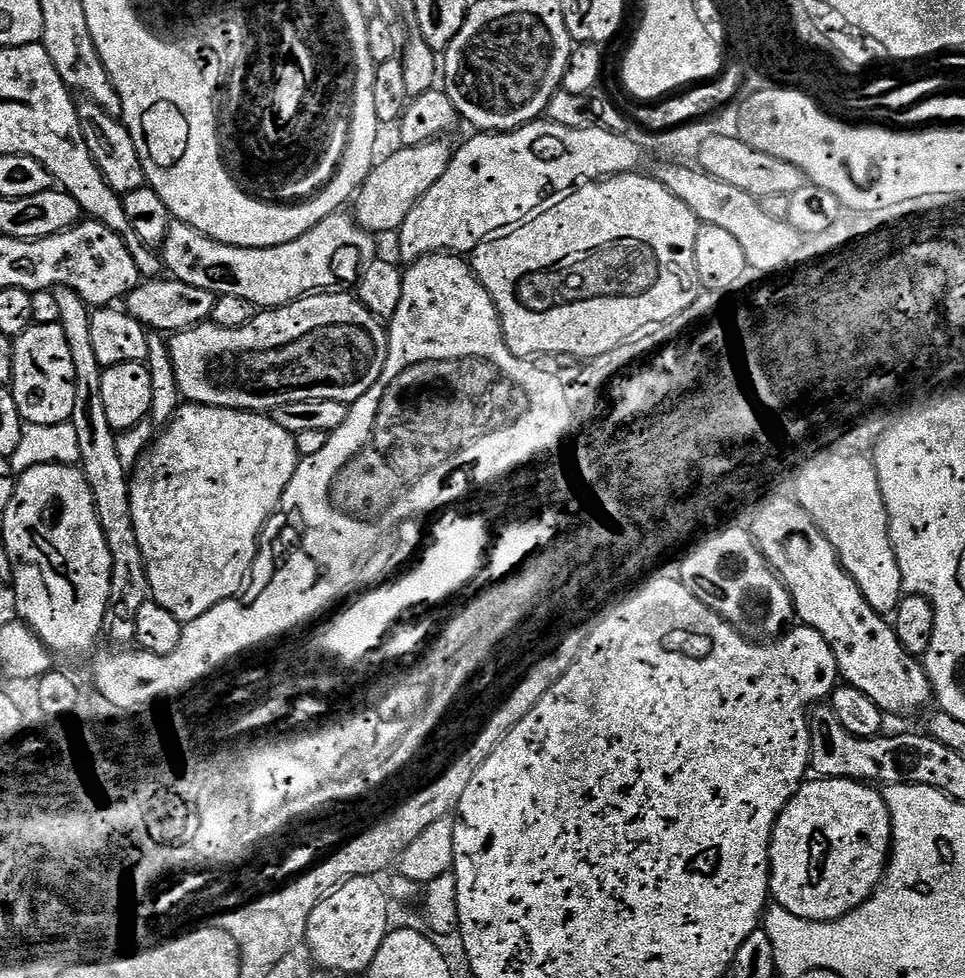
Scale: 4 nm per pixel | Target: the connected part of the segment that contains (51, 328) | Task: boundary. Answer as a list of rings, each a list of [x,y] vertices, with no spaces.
[[[33,324],[12,346],[10,391],[24,424],[67,424],[74,414],[76,371],[74,358],[62,326]]]

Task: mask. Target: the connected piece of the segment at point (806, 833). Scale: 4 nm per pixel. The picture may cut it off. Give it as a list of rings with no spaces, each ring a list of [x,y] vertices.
[[[812,778],[800,785],[799,790],[794,794],[794,798],[784,808],[784,812],[772,831],[772,846],[769,852],[769,864],[772,867],[772,877],[768,883],[770,896],[785,909],[789,916],[799,916],[801,920],[838,920],[859,908],[869,896],[876,890],[877,884],[884,879],[889,859],[892,855],[892,819],[888,813],[888,807],[883,795],[875,787],[858,780],[829,780],[827,778]]]

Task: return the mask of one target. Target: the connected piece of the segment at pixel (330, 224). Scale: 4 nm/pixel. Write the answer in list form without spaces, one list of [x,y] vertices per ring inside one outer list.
[[[341,210],[335,212],[332,216],[327,216],[322,222],[318,222],[318,226],[314,226],[306,234],[302,234],[294,242],[286,242],[282,246],[270,246],[269,248],[239,248],[238,246],[230,246],[218,242],[214,238],[210,238],[206,234],[202,234],[198,230],[194,230],[188,224],[181,224],[179,222],[173,223],[171,232],[168,233],[167,240],[162,245],[162,253],[164,252],[164,260],[172,267],[170,272],[171,279],[181,280],[190,286],[198,286],[198,290],[210,290],[219,298],[222,296],[234,296],[236,298],[246,298],[248,302],[256,305],[257,309],[267,310],[270,308],[281,308],[283,304],[293,304],[295,300],[300,299],[301,296],[311,296],[315,293],[325,290],[336,290],[341,286],[348,286],[344,284],[355,285],[359,281],[362,269],[369,263],[372,252],[372,240],[374,240],[373,233],[367,232],[361,227],[359,223],[351,215],[347,216],[347,211]]]

